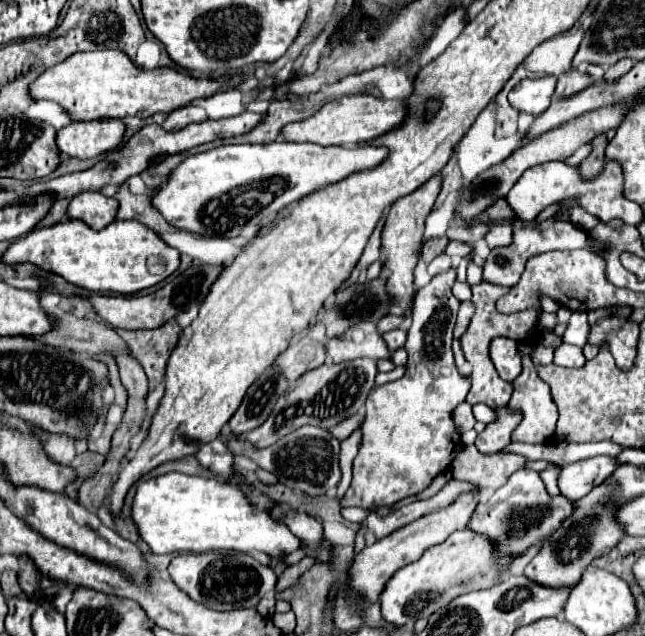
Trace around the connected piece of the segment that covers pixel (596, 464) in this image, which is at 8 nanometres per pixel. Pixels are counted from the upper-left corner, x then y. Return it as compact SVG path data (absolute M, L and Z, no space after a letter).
M597 455L585 461L567 465L559 475L559 489L569 497L571 497L571 491L577 491L577 499L581 499L593 487L601 485L607 477L611 477L619 465L623 465L623 461L609 455Z

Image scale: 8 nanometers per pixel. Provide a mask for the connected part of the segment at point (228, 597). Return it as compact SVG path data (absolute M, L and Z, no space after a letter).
M181 553L169 565L169 575L191 599L217 611L255 607L259 599L275 591L277 575L245 553Z

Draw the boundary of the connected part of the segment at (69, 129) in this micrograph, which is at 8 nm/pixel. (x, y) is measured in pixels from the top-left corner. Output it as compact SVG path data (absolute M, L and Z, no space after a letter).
M95 119L69 123L57 133L57 147L61 153L77 159L99 157L113 151L125 133L121 119Z

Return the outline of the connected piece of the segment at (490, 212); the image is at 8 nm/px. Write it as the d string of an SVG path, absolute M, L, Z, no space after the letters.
M503 199L503 201L497 201L491 209L487 209L485 221L487 221L487 219L515 219L515 215L507 209L507 203L505 203L505 199Z

